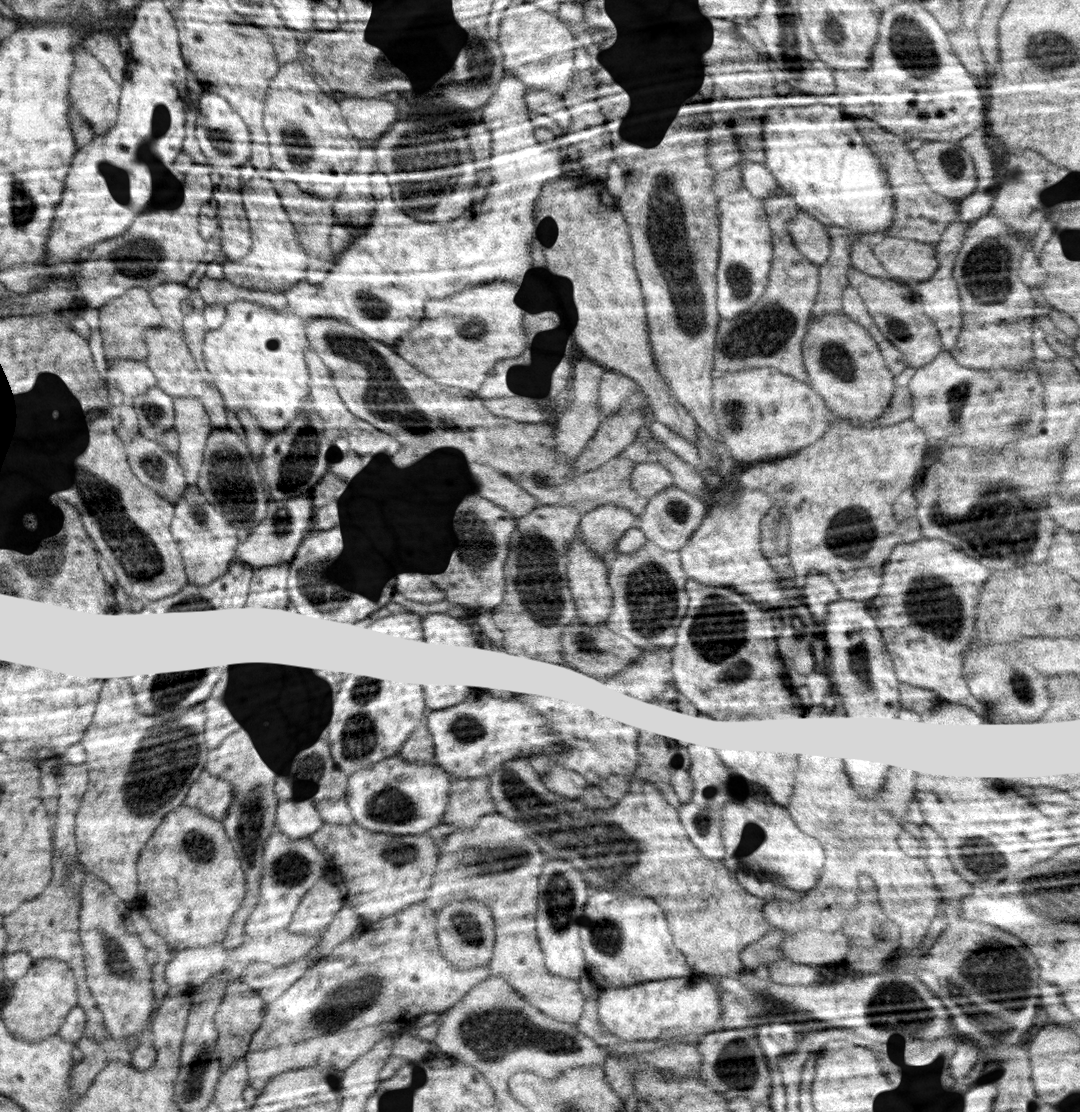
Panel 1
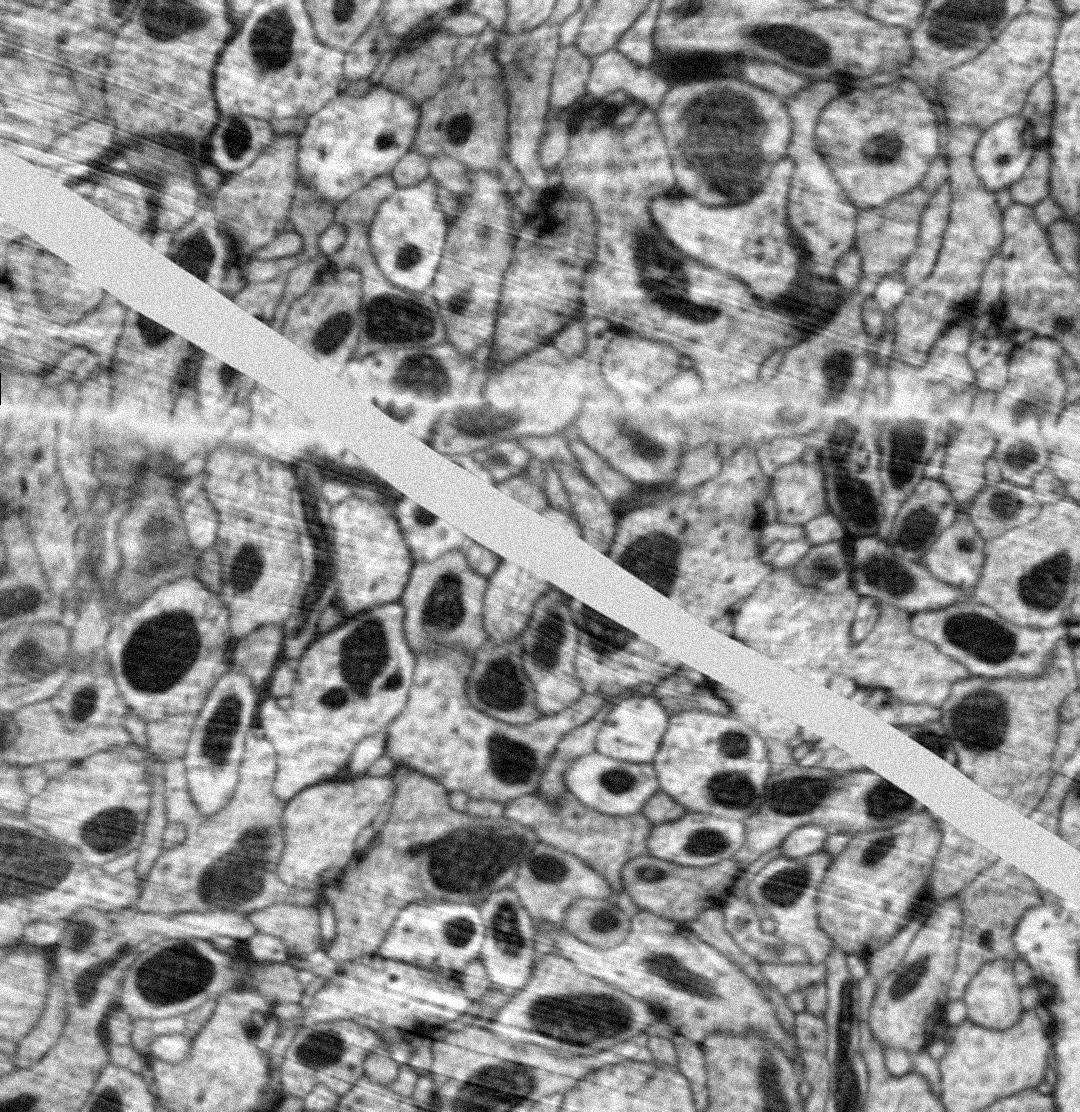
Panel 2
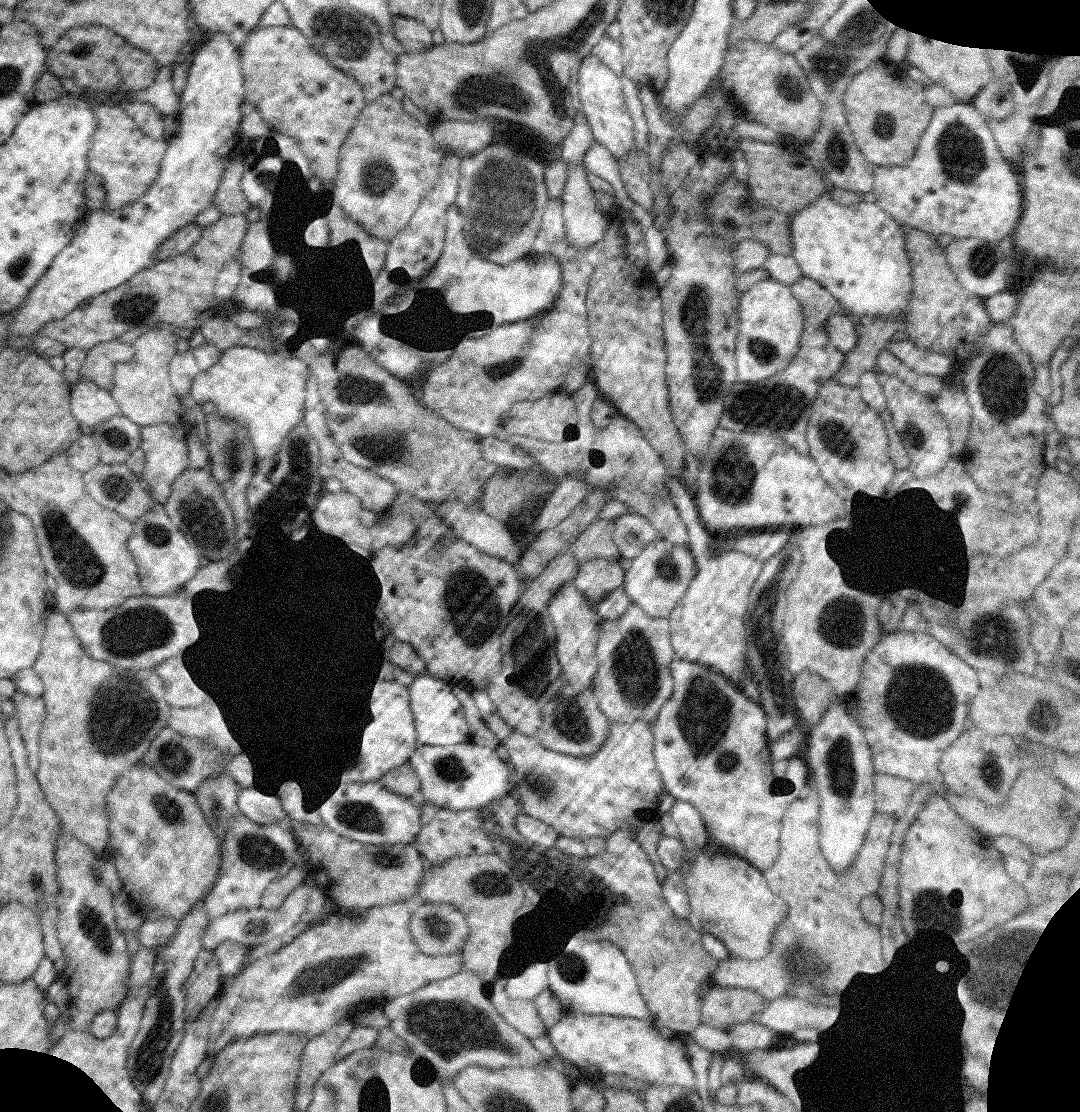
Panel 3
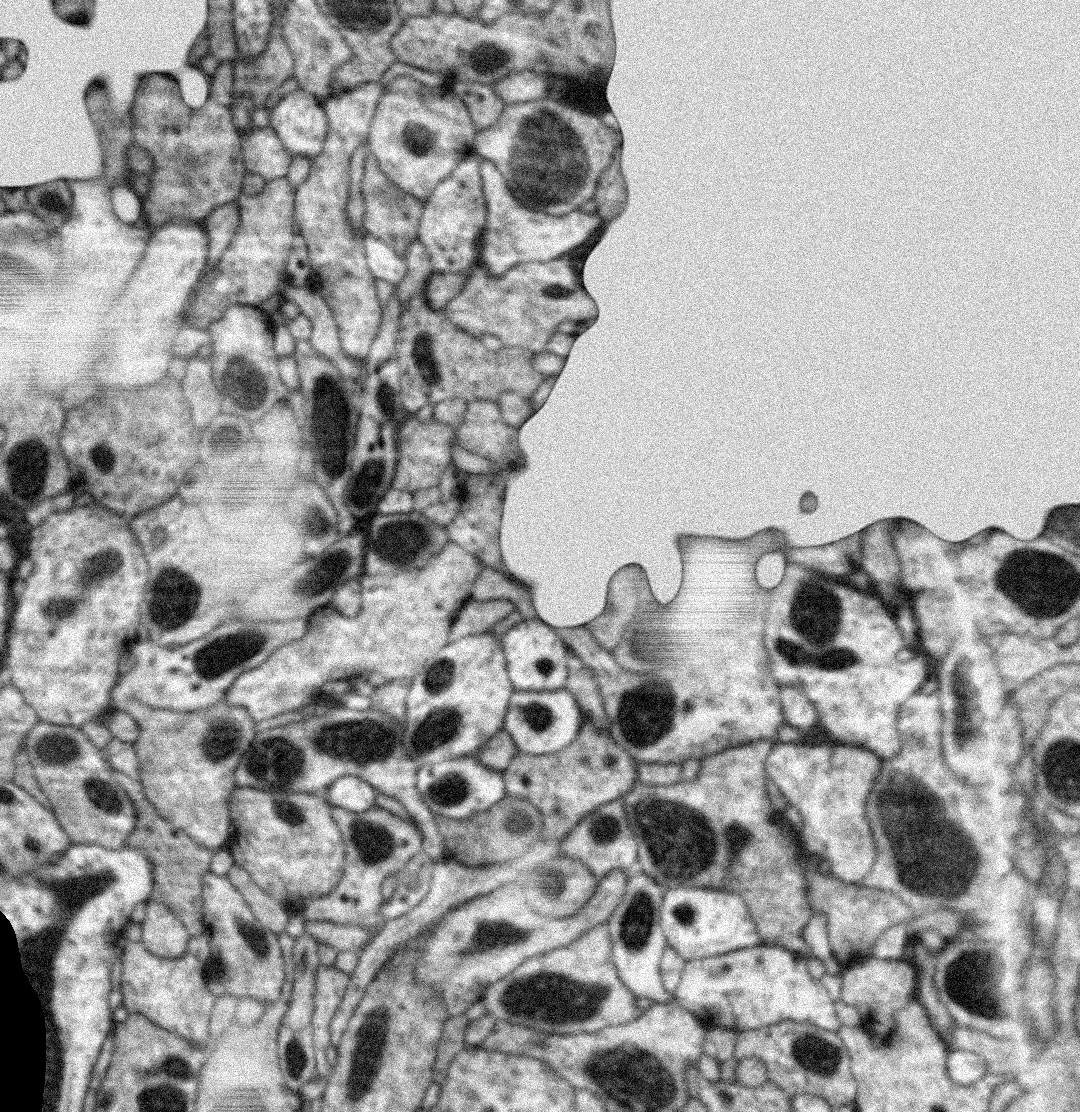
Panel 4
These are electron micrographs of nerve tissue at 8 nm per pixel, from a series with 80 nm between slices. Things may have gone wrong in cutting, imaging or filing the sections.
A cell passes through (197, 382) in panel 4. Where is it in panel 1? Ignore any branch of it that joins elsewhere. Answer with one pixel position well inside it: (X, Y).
(133, 378)

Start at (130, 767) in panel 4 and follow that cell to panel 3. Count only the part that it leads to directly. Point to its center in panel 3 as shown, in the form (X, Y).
(32, 710)

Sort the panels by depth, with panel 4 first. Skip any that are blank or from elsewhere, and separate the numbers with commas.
4, 2, 3, 1

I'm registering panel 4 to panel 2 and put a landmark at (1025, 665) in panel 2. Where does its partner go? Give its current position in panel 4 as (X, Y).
(175, 683)

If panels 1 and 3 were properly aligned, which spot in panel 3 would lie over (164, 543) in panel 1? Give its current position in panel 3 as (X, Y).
(110, 554)

